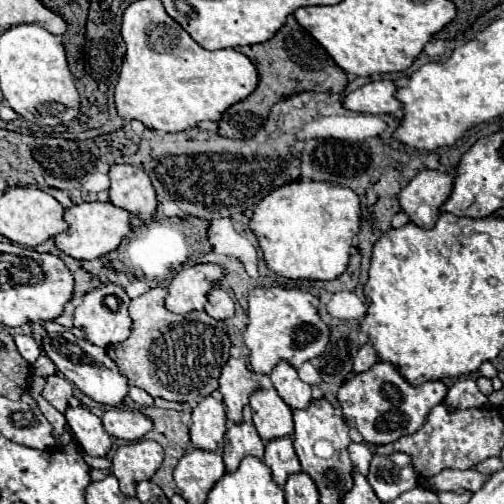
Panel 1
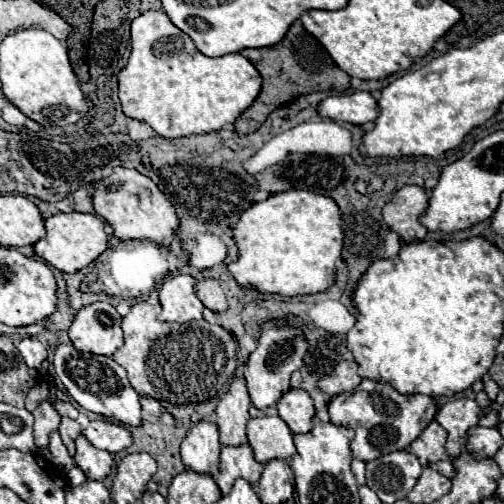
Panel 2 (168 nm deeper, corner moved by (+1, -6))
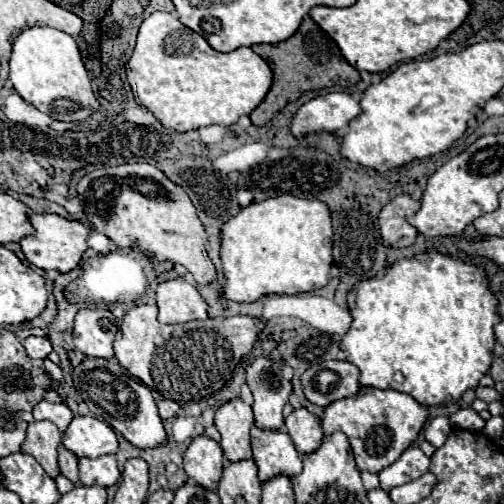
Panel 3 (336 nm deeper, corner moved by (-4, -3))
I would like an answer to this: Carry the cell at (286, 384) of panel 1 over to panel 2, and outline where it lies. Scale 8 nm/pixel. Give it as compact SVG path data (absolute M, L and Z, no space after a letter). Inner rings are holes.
M289 390L287 394L281 396L277 410L279 410L281 420L289 426L289 430L293 434L305 434L313 428L315 408L313 408L313 400L309 398L307 392Z

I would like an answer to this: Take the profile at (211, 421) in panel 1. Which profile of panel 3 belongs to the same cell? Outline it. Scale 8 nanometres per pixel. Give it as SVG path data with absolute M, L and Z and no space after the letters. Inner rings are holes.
M206 435L194 437L188 449L184 451L184 471L194 483L206 489L218 487L218 481L222 477L222 463L224 463L222 447L218 445L218 441Z

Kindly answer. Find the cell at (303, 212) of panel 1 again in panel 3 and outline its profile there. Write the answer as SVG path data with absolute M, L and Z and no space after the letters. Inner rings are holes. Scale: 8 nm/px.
M276 195L244 207L222 227L222 265L226 299L252 303L262 295L296 295L322 289L332 267L332 215L316 199Z

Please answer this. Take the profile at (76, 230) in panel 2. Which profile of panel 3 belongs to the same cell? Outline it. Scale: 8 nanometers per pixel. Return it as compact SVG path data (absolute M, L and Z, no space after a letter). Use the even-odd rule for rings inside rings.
M32 215L30 223L34 225L36 233L22 237L20 245L26 255L26 259L44 269L44 271L58 271L58 273L68 273L76 269L80 263L84 251L88 249L88 237L90 237L90 227L82 221L76 219L66 219L60 215Z

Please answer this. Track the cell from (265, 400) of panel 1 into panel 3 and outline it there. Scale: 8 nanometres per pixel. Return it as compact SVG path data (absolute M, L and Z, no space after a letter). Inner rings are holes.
M252 427L252 451L258 465L258 477L268 481L276 475L298 475L302 471L302 457L296 453L292 439L280 429Z

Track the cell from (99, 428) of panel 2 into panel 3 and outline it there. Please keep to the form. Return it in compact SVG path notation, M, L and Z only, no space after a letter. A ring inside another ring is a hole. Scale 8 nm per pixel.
M74 417L70 429L62 439L64 447L70 449L76 457L96 459L100 455L118 451L116 431L98 417Z

